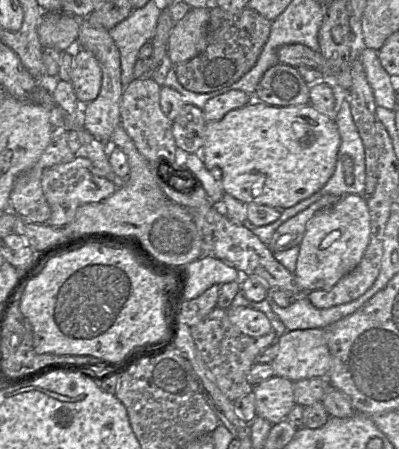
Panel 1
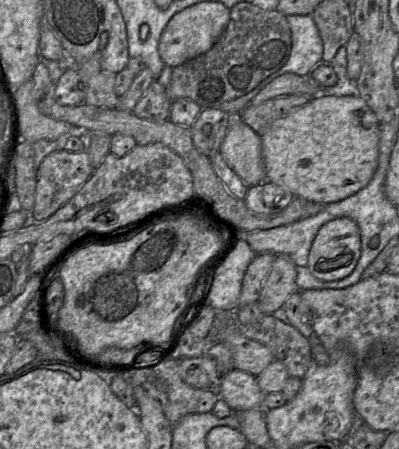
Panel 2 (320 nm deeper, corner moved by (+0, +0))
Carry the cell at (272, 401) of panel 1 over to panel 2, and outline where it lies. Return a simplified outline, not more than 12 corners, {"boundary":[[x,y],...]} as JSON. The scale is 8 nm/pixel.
{"boundary":[[238,369],[218,394],[233,412],[262,407],[256,377]]}

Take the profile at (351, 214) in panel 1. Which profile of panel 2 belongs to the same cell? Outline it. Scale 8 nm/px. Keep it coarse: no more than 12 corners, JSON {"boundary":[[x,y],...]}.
{"boundary":[[356,222],[325,223],[312,242],[308,269],[341,280],[361,255]]}

